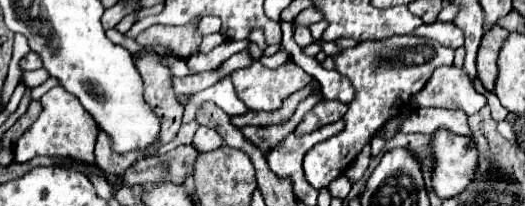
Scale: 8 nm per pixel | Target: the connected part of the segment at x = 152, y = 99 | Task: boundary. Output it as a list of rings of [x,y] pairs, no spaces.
[[[142,55],[142,57],[134,59],[134,63],[144,79],[146,101],[158,113],[160,123],[162,123],[158,141],[146,153],[146,156],[152,156],[164,143],[168,143],[178,133],[178,129],[182,125],[184,105],[178,101],[178,95],[172,89],[174,73],[170,71],[168,65],[164,65],[156,55]]]

